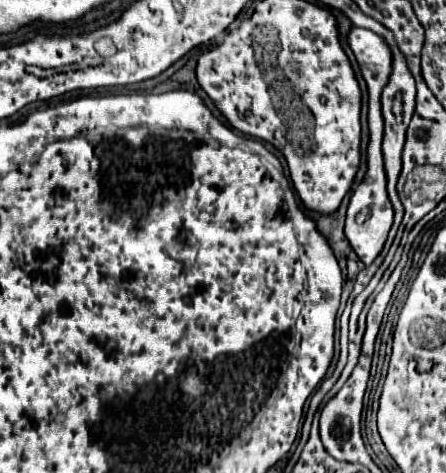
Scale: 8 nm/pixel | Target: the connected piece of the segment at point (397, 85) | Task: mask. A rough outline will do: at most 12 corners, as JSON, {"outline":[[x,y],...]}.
{"outline":[[394,58],[382,92],[384,168],[398,182],[412,112],[412,78]]}

